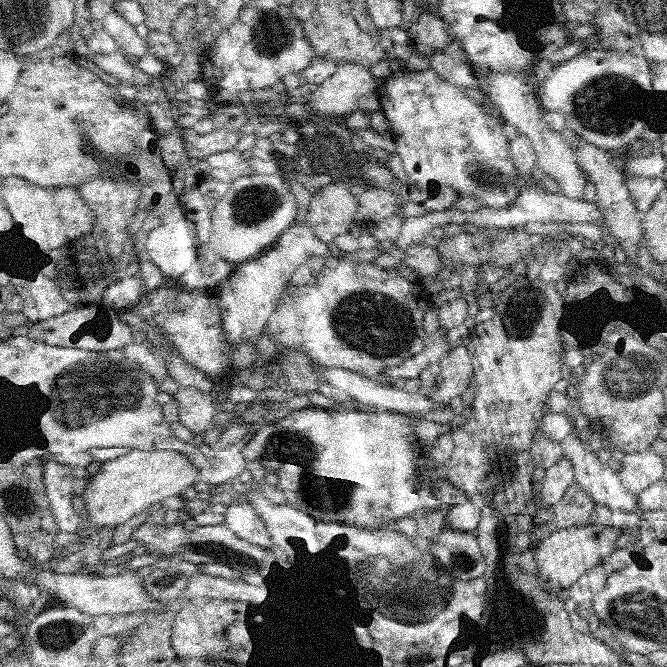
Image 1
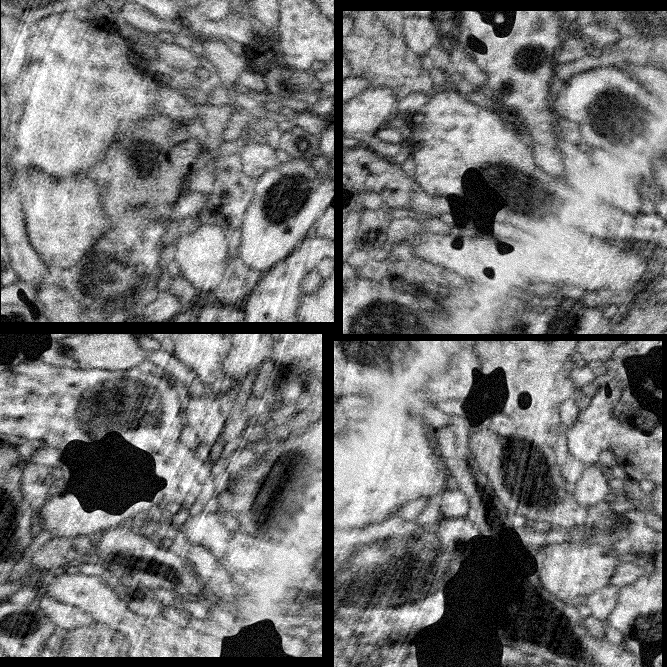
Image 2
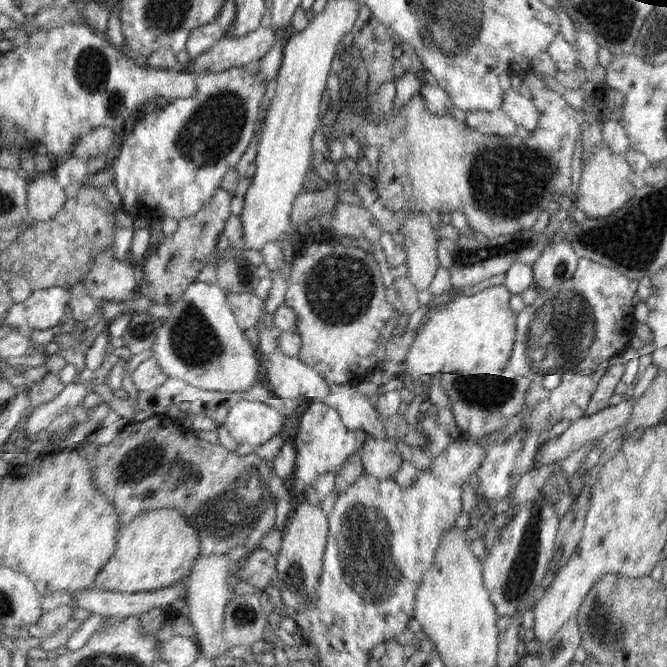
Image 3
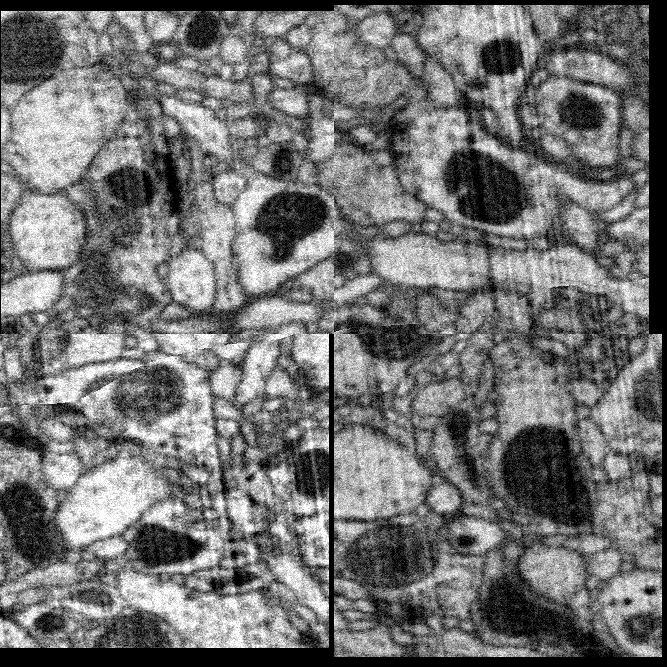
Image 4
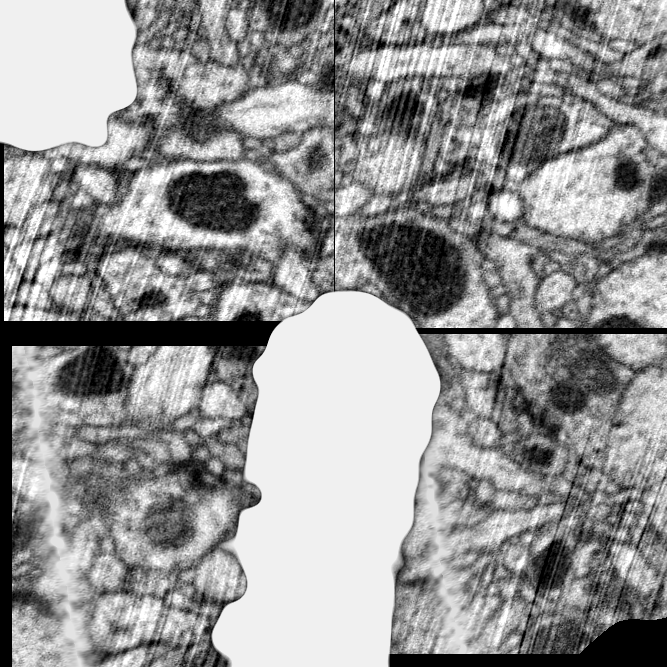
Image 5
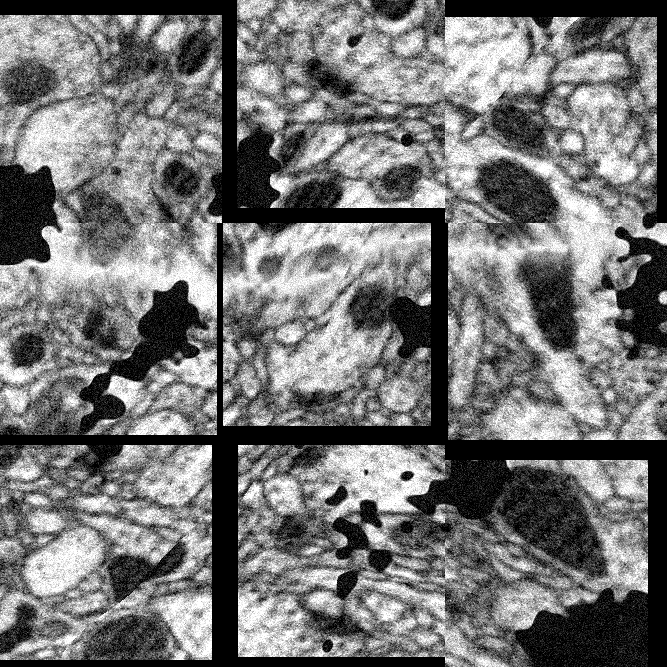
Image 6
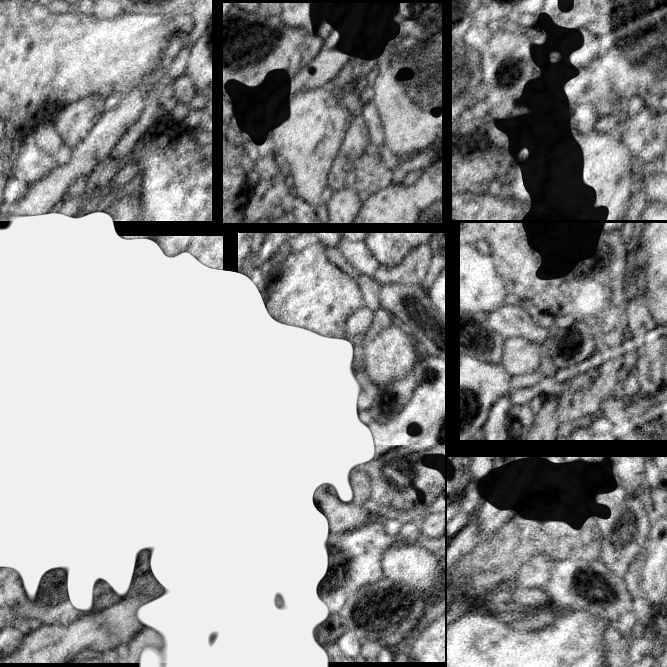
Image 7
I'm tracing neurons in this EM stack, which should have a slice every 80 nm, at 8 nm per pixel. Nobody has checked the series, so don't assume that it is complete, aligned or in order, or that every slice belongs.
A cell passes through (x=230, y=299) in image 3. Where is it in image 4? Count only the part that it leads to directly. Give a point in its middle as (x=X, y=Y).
(x=324, y=281)

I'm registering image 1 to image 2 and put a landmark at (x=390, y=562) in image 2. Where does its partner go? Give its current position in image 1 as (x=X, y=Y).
(x=404, y=581)

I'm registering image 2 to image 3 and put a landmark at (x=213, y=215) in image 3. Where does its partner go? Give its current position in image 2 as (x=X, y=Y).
(x=420, y=202)

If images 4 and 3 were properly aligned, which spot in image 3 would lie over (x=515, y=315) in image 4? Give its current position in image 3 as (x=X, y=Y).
(x=342, y=152)

